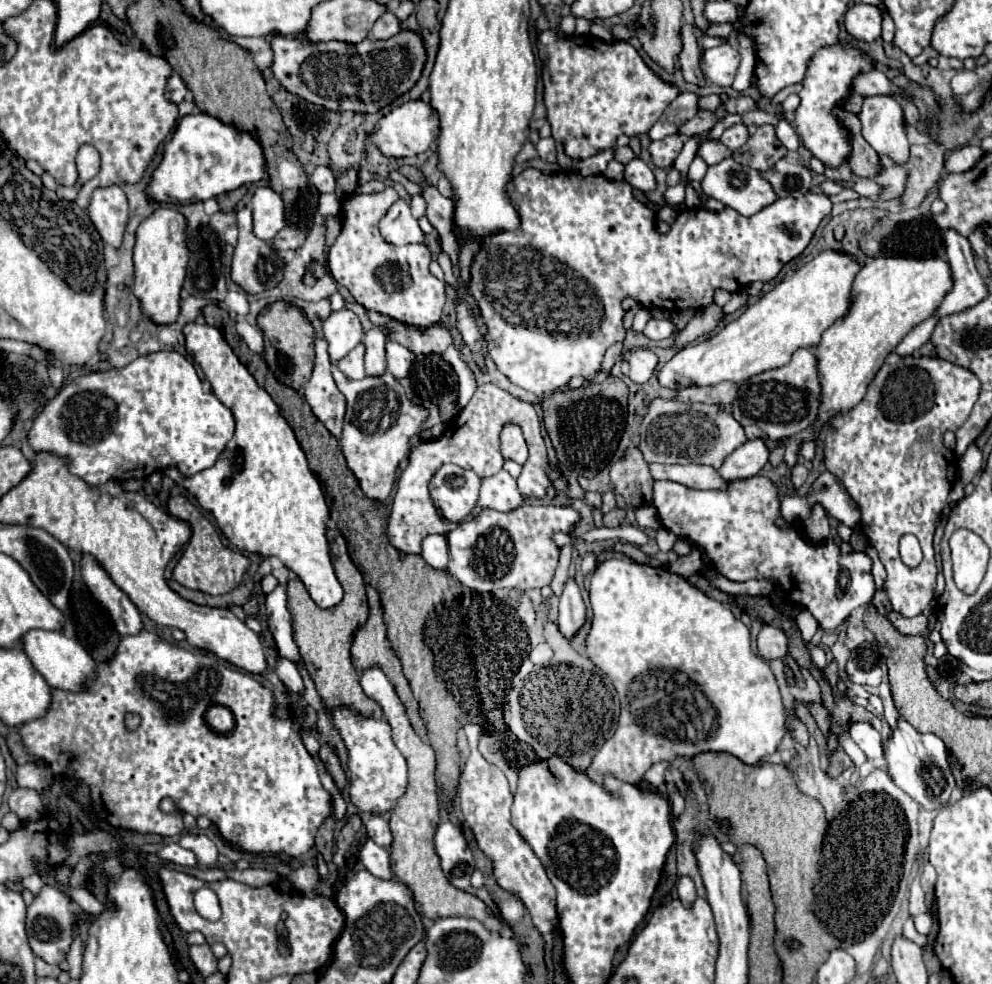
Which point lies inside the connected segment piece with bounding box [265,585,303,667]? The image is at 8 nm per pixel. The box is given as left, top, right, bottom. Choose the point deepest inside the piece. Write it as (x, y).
(280, 624)

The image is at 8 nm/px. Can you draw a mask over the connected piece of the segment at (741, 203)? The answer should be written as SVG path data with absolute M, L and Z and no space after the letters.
M731 157L723 159L723 161L717 163L717 165L711 165L711 167L707 169L707 175L705 175L703 181L701 181L701 187L703 187L703 191L705 191L709 197L713 197L713 199L721 201L723 205L727 205L727 207L739 211L741 215L755 215L755 213L761 211L763 207L767 207L767 205L771 205L773 201L777 201L775 191L771 189L771 183L769 183L759 171L755 171L755 169L751 169L751 167L747 167L747 165L739 165L739 163L735 163Z

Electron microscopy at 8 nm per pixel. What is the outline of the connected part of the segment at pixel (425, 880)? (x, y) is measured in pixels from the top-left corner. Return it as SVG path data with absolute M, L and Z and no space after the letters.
M377 667L373 669L365 669L361 675L361 687L367 693L367 697L371 697L373 701L377 701L383 707L383 713L393 729L393 741L399 747L399 751L405 755L407 765L409 765L409 787L405 791L405 795L397 801L395 809L391 811L391 833L393 833L393 845L391 845L391 869L395 873L395 877L405 883L413 895L415 895L415 905L417 911L431 919L443 919L443 917L453 917L453 915L465 915L465 917L473 917L477 921L481 921L489 931L499 931L501 929L501 921L493 915L493 911L475 895L455 889L441 865L439 865L439 855L435 853L435 829L441 821L441 813L439 813L439 797L437 797L437 783L435 783L435 751L429 743L421 741L421 737L413 731L405 705L401 703L401 699L397 697L393 685L389 683L389 679L385 677L385 673Z

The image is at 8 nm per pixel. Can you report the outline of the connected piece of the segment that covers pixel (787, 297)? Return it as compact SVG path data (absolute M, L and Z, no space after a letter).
M827 249L797 273L781 281L771 293L749 303L745 313L729 321L717 335L707 341L685 345L659 371L659 383L667 389L685 389L691 385L717 385L721 381L743 383L745 379L767 369L783 367L801 347L815 347L821 335L837 319L847 315L851 305L851 285L861 263L855 255Z

